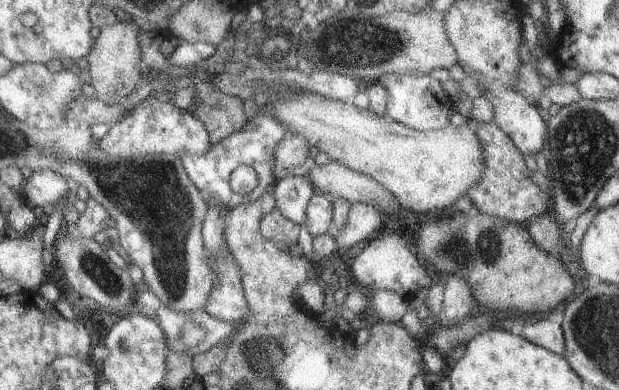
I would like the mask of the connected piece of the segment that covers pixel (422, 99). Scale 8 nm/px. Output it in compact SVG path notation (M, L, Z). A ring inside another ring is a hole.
M389 73L381 76L381 84L387 90L387 104L384 114L388 114L394 121L411 129L438 130L450 125L449 116L453 103L443 90L439 80L429 75L401 75Z

